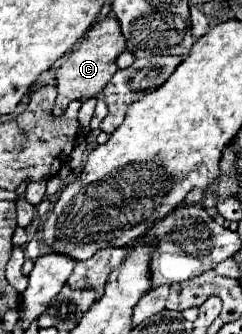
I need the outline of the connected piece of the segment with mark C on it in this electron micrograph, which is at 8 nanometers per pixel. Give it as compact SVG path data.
M103 18L97 22L89 34L79 42L75 50L69 52L67 60L57 70L57 108L63 110L71 100L87 100L101 94L105 84L111 80L113 72L117 72L117 56L125 50L125 38L115 18Z

